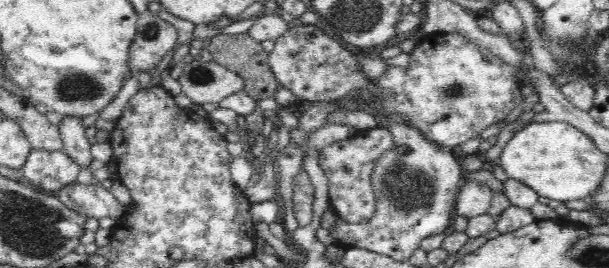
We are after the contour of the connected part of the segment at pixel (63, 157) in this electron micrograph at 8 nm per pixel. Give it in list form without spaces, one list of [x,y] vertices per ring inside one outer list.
[[[32,149],[22,167],[30,185],[46,191],[57,191],[75,183],[79,170],[80,165],[75,163],[64,150]]]

